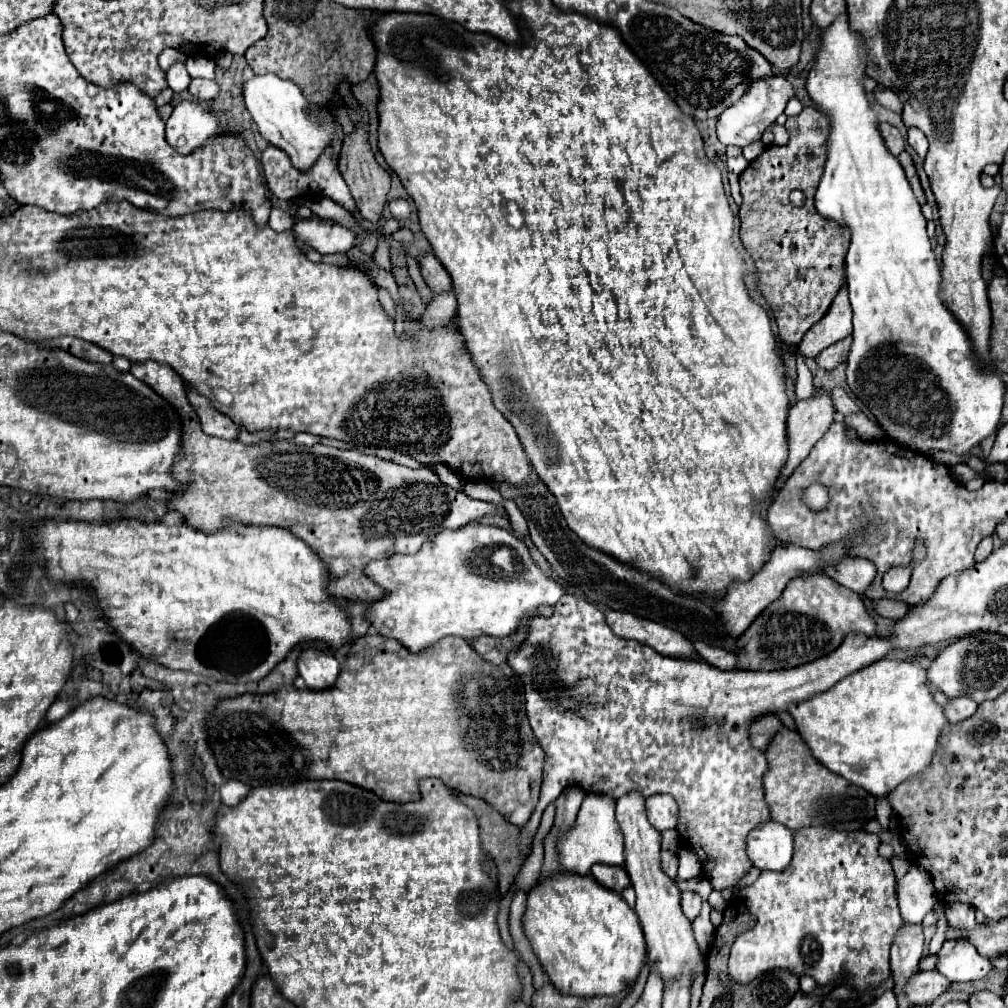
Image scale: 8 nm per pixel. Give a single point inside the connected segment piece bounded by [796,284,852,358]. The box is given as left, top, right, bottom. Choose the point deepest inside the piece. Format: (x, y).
(838, 323)

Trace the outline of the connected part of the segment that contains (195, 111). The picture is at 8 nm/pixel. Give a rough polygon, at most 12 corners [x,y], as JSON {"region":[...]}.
{"region":[[182,100],[166,140],[192,154],[220,134],[226,112]]}

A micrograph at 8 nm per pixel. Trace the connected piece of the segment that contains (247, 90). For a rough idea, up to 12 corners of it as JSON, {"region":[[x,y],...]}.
{"region":[[274,74],[242,84],[258,132],[308,170],[334,118]]}

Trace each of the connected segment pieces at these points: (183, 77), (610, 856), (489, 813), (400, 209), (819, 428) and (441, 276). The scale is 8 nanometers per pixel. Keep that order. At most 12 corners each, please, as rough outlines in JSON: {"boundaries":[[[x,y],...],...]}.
{"boundaries":[[[182,60],[166,70],[168,88],[184,92],[190,76]],[[586,796],[560,836],[566,874],[624,866],[614,798]],[[476,796],[462,802],[478,814],[482,844],[506,892],[526,860],[522,828]],[[404,198],[390,200],[390,214],[406,222],[410,218],[410,204]],[[830,392],[796,402],[788,412],[790,454],[778,486],[834,422]],[[432,252],[420,258],[420,272],[434,290],[450,290],[452,280]]]}

